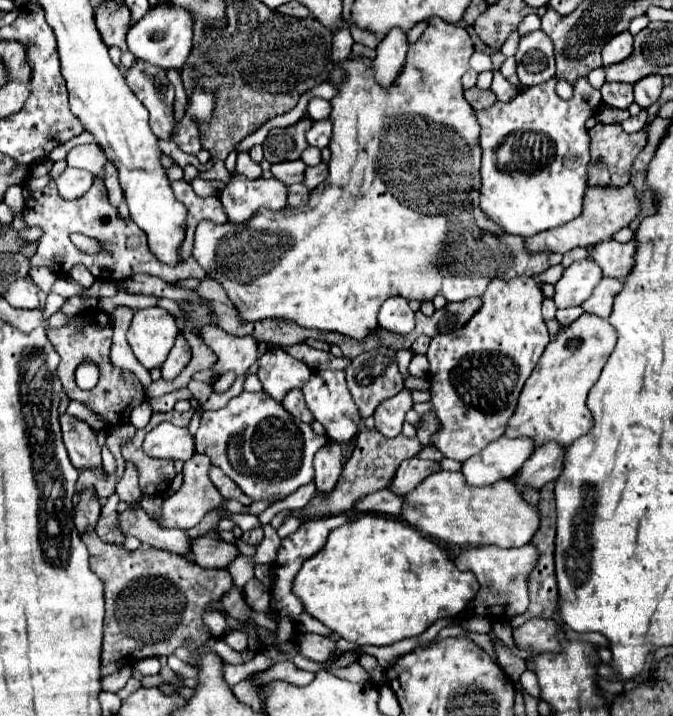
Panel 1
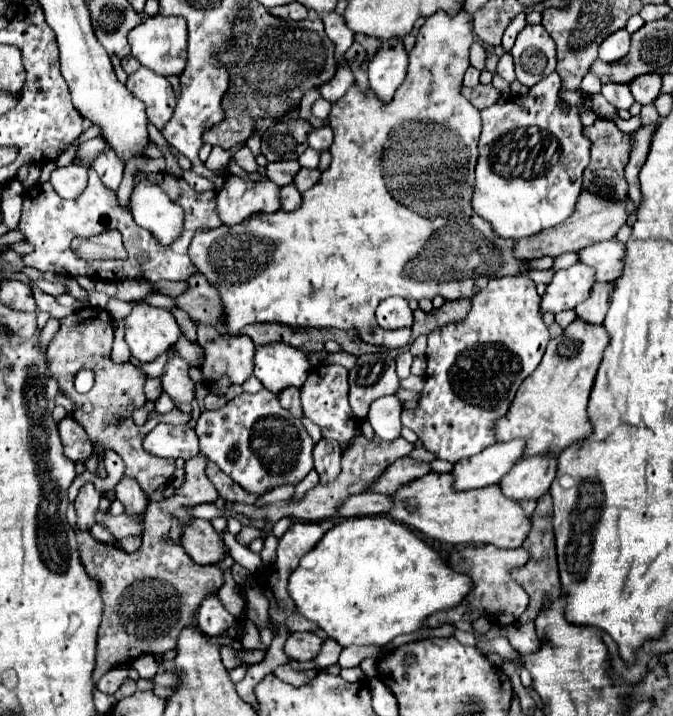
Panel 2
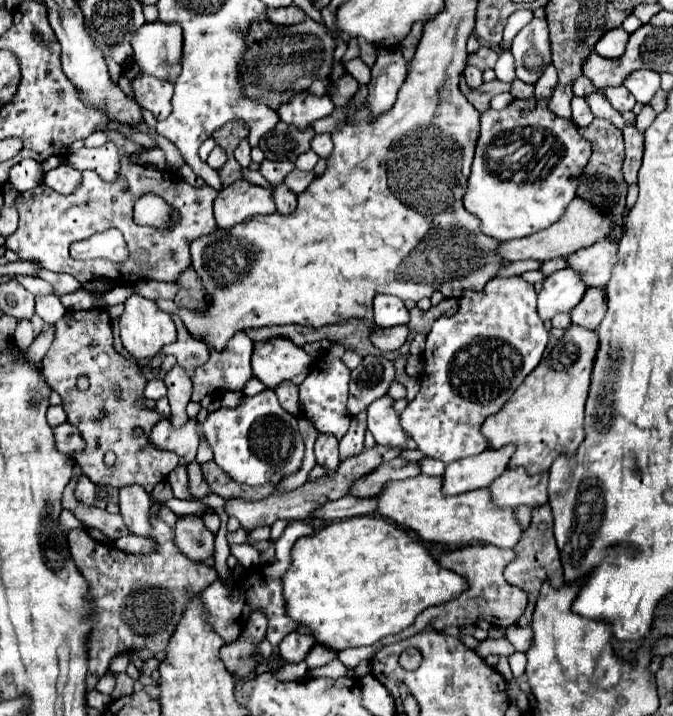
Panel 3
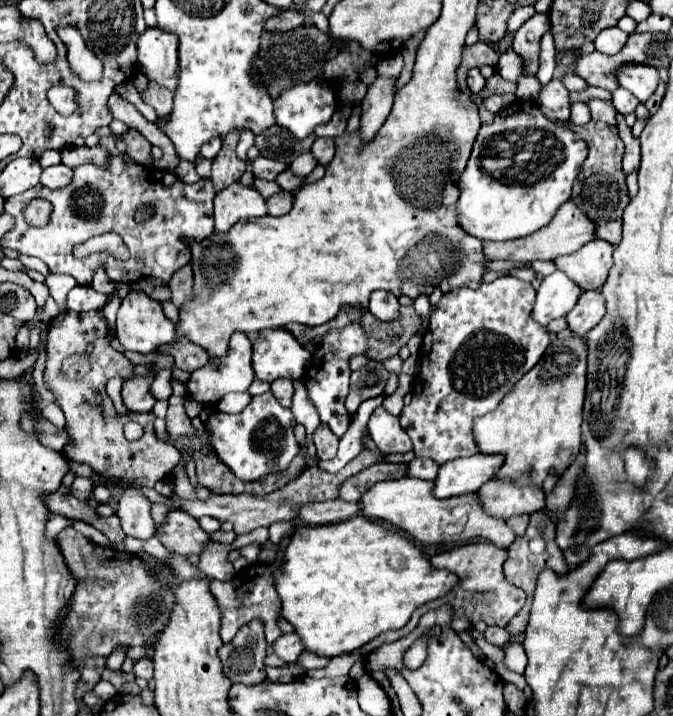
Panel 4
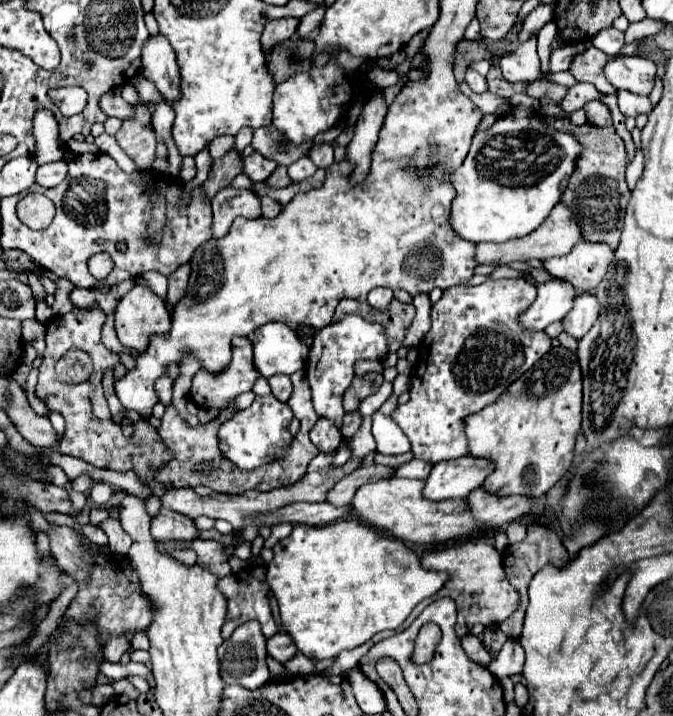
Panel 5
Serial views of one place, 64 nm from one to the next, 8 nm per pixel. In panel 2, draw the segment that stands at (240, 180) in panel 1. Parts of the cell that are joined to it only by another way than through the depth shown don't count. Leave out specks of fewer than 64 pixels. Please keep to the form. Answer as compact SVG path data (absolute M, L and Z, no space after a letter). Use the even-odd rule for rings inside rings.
M228 176L224 182L224 188L216 194L218 202L218 214L226 226L240 224L246 218L258 214L258 212L278 212L280 210L280 186L272 180L260 180L254 182L250 178L242 176Z

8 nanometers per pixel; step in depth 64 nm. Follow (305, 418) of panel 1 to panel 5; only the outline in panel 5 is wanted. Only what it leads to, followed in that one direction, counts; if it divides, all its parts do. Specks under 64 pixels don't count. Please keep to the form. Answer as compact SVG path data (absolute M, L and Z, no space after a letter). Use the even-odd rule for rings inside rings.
M276 374L276 376L272 376L268 382L270 382L270 386L272 386L272 394L274 394L280 402L288 402L288 398L290 398L290 394L292 394L290 376Z

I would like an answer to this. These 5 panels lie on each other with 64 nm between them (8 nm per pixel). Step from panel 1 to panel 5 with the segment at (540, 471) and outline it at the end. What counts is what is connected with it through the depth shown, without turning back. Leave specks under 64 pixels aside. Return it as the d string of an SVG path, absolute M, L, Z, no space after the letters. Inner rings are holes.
M476 488L468 494L468 506L482 524L502 528L508 522L526 516L532 508L532 500L526 500L526 496L494 496L492 492L486 492L486 488Z

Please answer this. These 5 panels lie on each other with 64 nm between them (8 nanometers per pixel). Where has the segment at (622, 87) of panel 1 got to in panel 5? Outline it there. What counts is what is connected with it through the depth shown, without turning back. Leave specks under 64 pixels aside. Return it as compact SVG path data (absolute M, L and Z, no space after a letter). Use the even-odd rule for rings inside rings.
M618 90L616 96L618 96L618 108L624 116L636 118L638 114L642 114L642 112L648 114L652 110L650 100L646 96L638 96L638 94L628 92L628 90Z

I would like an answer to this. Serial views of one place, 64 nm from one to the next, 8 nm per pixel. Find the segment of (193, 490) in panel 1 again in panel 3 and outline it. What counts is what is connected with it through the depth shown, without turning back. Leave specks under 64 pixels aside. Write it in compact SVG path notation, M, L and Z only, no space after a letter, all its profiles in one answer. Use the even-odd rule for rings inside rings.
M192 460L188 464L188 488L190 488L192 498L198 498L198 500L202 500L210 494L210 488L208 488L204 476L202 476L202 468L196 460ZM160 502L150 508L152 532L148 538L154 540L156 550L148 554L126 554L114 544L102 544L90 538L84 528L74 528L68 536L72 558L82 576L86 576L92 600L96 604L92 618L94 630L90 634L90 670L86 678L88 690L94 690L98 680L108 672L114 656L130 654L140 648L148 648L154 654L162 652L178 626L178 620L182 620L190 594L200 596L212 582L218 580L212 566L194 562L176 552L170 526L158 518L160 508ZM124 620L128 620L128 624Z

